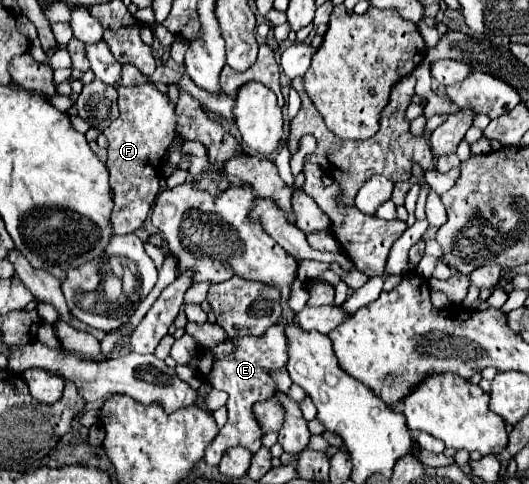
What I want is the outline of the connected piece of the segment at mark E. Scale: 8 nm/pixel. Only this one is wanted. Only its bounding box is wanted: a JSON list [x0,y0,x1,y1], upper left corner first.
[198,321,288,465]

